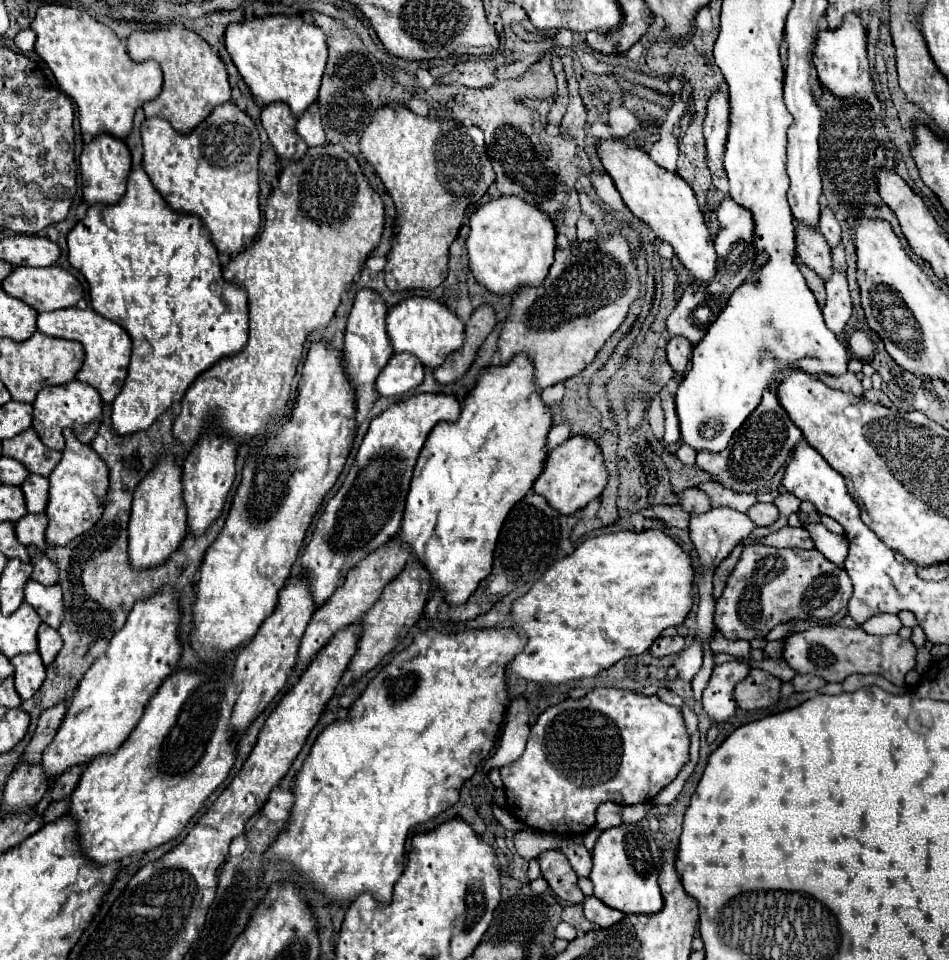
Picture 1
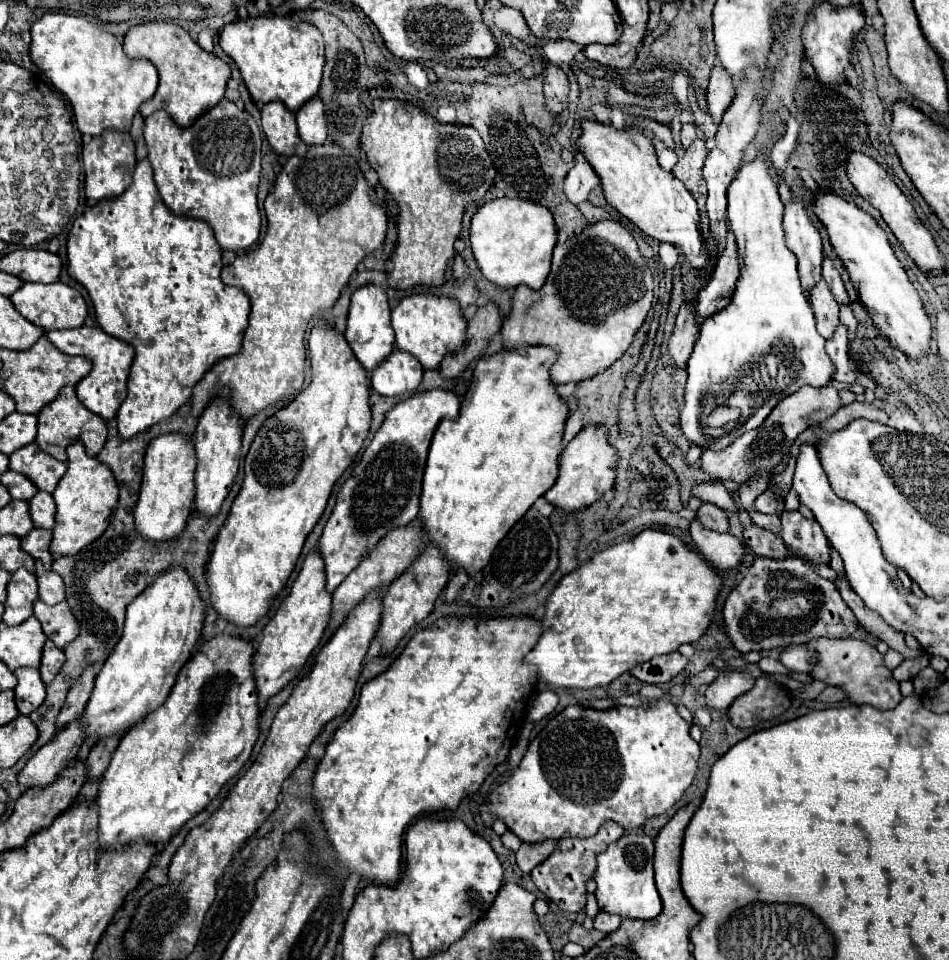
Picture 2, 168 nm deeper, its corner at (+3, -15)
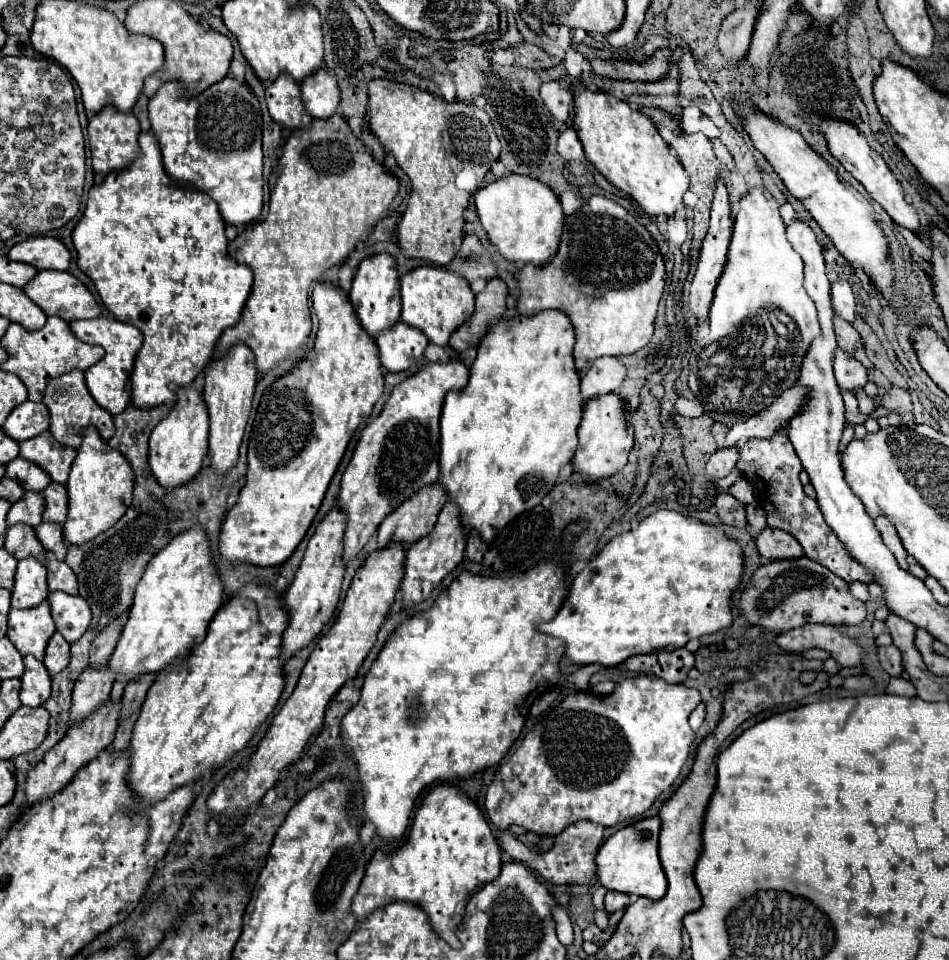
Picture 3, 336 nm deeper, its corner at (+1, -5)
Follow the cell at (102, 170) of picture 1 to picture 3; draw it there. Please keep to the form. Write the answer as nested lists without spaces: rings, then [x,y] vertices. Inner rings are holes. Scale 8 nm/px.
[[[105,107],[99,113],[95,113],[89,121],[87,127],[89,133],[89,147],[91,147],[91,161],[93,161],[93,169],[95,173],[111,173],[111,171],[119,171],[123,167],[127,167],[131,163],[131,159],[135,159],[139,155],[139,147],[137,147],[137,137],[139,137],[139,121],[133,113],[123,113],[117,111],[115,107]]]

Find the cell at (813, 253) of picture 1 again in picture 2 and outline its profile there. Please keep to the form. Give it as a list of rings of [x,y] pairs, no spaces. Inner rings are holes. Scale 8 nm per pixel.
[[[823,279],[819,283],[815,283],[813,289],[809,289],[809,301],[815,311],[817,331],[825,339],[829,339],[839,323],[839,305],[833,299],[833,293],[829,293],[829,285]]]

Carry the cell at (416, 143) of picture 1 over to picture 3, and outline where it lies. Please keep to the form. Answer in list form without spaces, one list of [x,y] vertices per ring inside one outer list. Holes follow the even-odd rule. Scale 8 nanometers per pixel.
[[[373,79],[369,83],[369,127],[379,137],[387,153],[393,153],[397,165],[411,179],[411,195],[407,209],[397,227],[397,239],[405,257],[417,257],[439,267],[445,267],[459,251],[463,241],[463,211],[469,207],[469,197],[483,185],[491,163],[499,159],[499,139],[493,131],[489,115],[463,101],[447,103],[445,99],[391,79]]]

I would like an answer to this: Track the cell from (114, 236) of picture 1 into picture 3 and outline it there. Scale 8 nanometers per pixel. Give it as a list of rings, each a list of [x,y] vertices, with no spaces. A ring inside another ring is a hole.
[[[151,131],[147,133],[141,133],[139,135],[139,149],[141,149],[141,155],[131,163],[127,165],[125,169],[121,171],[113,171],[109,173],[101,185],[95,185],[91,191],[89,191],[89,199],[87,199],[87,207],[85,207],[85,213],[81,217],[81,221],[77,223],[75,231],[73,231],[73,243],[75,243],[75,249],[77,249],[77,265],[79,269],[95,283],[97,287],[97,293],[101,295],[103,303],[107,305],[107,309],[123,323],[131,323],[135,325],[137,329],[141,329],[143,333],[143,347],[141,351],[137,353],[137,359],[135,359],[135,367],[133,367],[133,375],[131,375],[131,383],[133,383],[133,403],[139,405],[141,409],[149,409],[149,407],[155,407],[155,405],[163,405],[167,401],[173,401],[175,399],[175,391],[171,389],[171,385],[189,385],[201,371],[203,367],[207,365],[207,361],[211,359],[211,353],[223,333],[223,329],[235,325],[241,317],[241,311],[245,307],[245,301],[249,297],[249,291],[251,291],[251,285],[253,285],[253,273],[247,265],[243,263],[237,263],[235,259],[231,259],[231,255],[227,253],[227,237],[225,237],[225,221],[219,213],[219,207],[215,201],[211,201],[211,197],[207,197],[205,193],[189,187],[189,185],[181,185],[177,181],[173,181],[165,167],[163,167],[163,161],[161,161],[161,149],[159,149],[159,143],[155,139],[155,135]]]

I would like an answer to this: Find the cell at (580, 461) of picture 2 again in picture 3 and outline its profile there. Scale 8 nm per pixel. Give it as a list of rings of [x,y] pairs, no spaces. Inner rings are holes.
[[[615,393],[599,395],[585,403],[583,421],[579,425],[579,447],[573,457],[575,471],[579,471],[583,477],[591,481],[597,481],[597,479],[611,477],[625,467],[627,457],[633,449],[633,429],[629,427],[625,413],[627,413],[627,405]]]

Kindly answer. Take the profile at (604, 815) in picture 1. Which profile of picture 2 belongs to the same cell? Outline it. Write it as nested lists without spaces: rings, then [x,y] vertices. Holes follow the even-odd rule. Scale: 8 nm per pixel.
[[[607,821],[597,835],[587,839],[561,839],[561,845],[531,872],[531,879],[537,888],[553,903],[557,903],[559,909],[569,913],[579,913],[585,907],[585,881],[595,873],[595,857],[597,853],[603,853],[611,841],[617,841],[625,829],[617,823]]]

